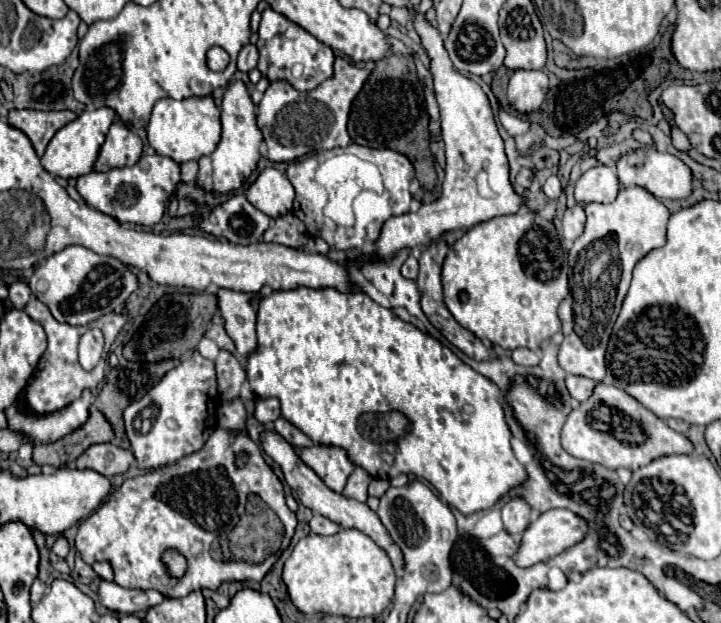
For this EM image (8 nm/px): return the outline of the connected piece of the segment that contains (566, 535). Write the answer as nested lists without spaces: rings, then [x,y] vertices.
[[[563,508],[547,510],[523,532],[523,536],[519,540],[519,550],[515,554],[515,564],[519,568],[529,568],[537,562],[547,562],[549,558],[553,558],[553,556],[561,554],[563,550],[571,548],[573,544],[577,544],[585,536],[585,530],[587,530],[587,526],[577,514],[563,510]]]

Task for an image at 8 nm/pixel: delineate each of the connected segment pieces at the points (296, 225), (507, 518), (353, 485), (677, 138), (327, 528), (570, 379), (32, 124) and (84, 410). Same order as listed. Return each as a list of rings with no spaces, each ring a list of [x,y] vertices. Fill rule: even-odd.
[[[285,214],[267,228],[265,242],[275,242],[291,248],[301,248],[305,242],[305,226],[301,220],[297,220],[295,214]]]
[[[515,498],[515,500],[509,500],[503,510],[503,524],[505,524],[505,532],[509,532],[511,536],[519,538],[521,532],[529,526],[529,516],[531,516],[531,508],[521,500],[521,498]]]
[[[355,468],[355,472],[349,476],[349,482],[343,490],[343,496],[349,496],[349,498],[367,498],[367,486],[371,482],[371,476],[361,470],[361,468]]]
[[[673,128],[673,132],[671,132],[671,138],[673,138],[673,146],[677,148],[677,150],[681,150],[681,152],[687,152],[689,148],[691,148],[691,144],[689,144],[689,138],[679,130],[679,128]]]
[[[315,514],[311,518],[309,526],[311,526],[311,532],[315,532],[315,534],[337,534],[339,532],[339,526],[321,514]]]
[[[569,374],[569,376],[565,378],[565,384],[567,384],[569,394],[571,394],[575,400],[579,400],[579,402],[587,400],[587,398],[591,396],[591,392],[593,392],[593,386],[595,386],[593,380],[583,378],[583,376],[575,376],[575,374]]]
[[[13,109],[9,112],[9,124],[27,134],[37,156],[43,156],[49,140],[65,124],[73,122],[77,116],[69,110],[63,112],[41,112],[33,109]]]
[[[85,392],[79,400],[71,402],[69,406],[53,414],[31,416],[23,412],[19,404],[7,408],[5,414],[9,418],[9,428],[21,430],[25,434],[25,442],[53,442],[77,430],[81,424],[85,424],[89,416],[89,404],[91,404],[91,392]]]

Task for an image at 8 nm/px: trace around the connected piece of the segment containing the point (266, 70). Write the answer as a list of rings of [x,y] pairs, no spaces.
[[[267,8],[261,14],[257,50],[259,50],[257,70],[269,82],[287,80],[295,90],[309,92],[309,90],[317,88],[323,80],[333,76],[333,62],[335,62],[333,50],[329,46],[325,46],[323,42],[319,42],[315,36],[311,36],[301,26],[297,26],[295,22],[287,20],[283,14],[275,12],[273,8]]]

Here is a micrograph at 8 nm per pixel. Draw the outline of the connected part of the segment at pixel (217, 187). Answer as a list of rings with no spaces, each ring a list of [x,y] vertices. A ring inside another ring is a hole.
[[[233,82],[225,90],[223,104],[221,104],[221,124],[223,124],[221,142],[213,154],[203,156],[199,160],[199,174],[197,174],[197,188],[215,194],[227,194],[231,190],[241,188],[243,182],[253,174],[261,158],[259,146],[263,142],[263,136],[255,120],[255,104],[251,102],[243,82]]]

